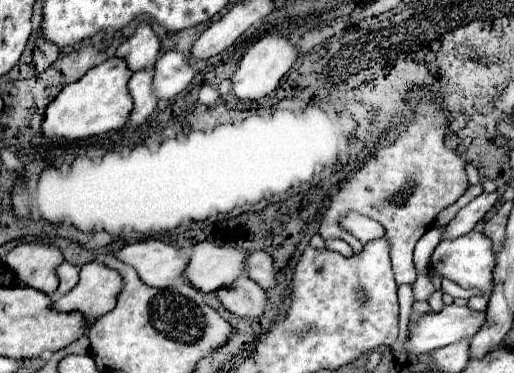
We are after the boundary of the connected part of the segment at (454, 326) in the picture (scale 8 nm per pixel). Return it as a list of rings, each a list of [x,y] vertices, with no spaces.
[[[453,303],[443,307],[439,313],[421,315],[417,321],[413,321],[409,327],[409,341],[403,345],[403,349],[409,355],[431,353],[437,347],[457,343],[459,339],[471,339],[485,323],[485,313]]]

